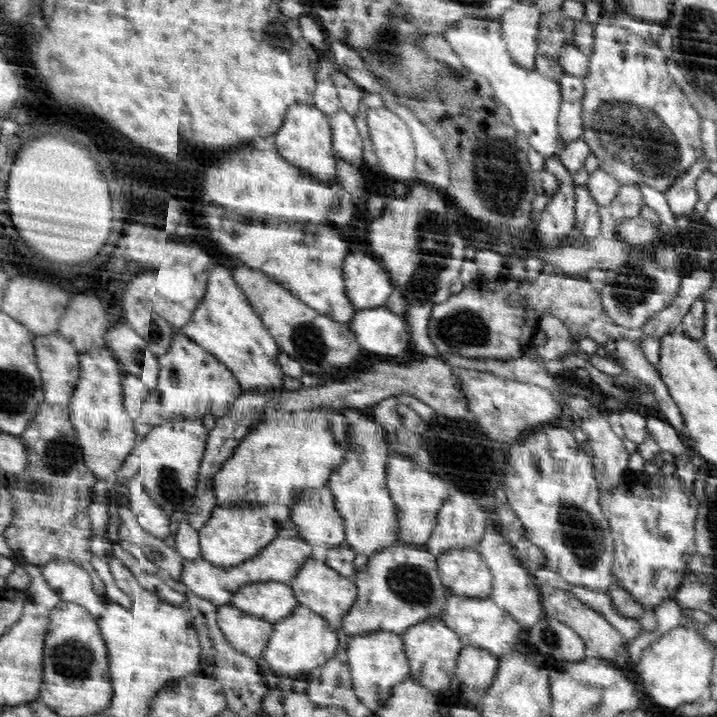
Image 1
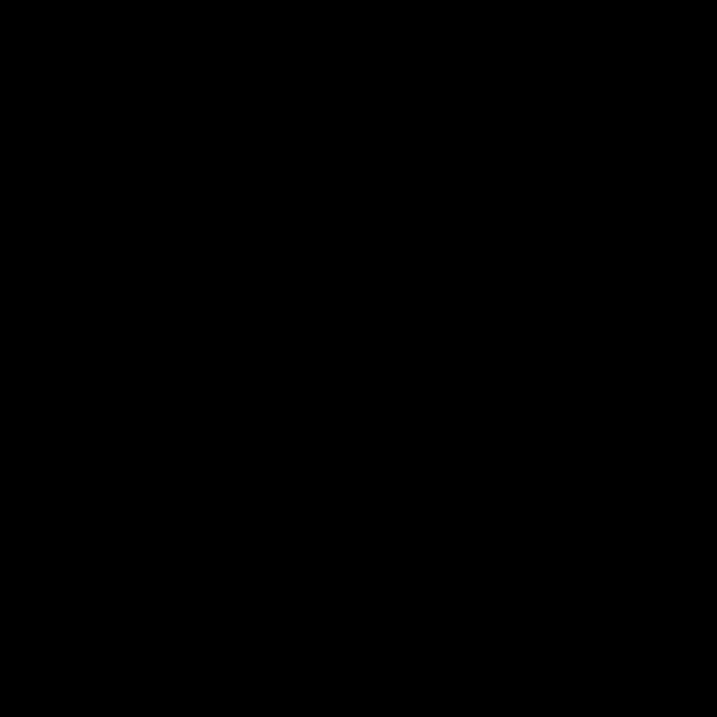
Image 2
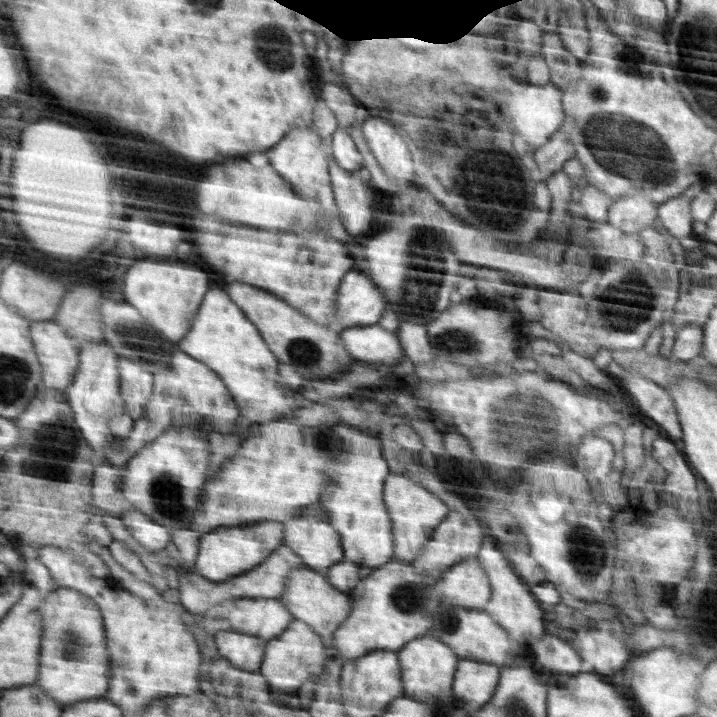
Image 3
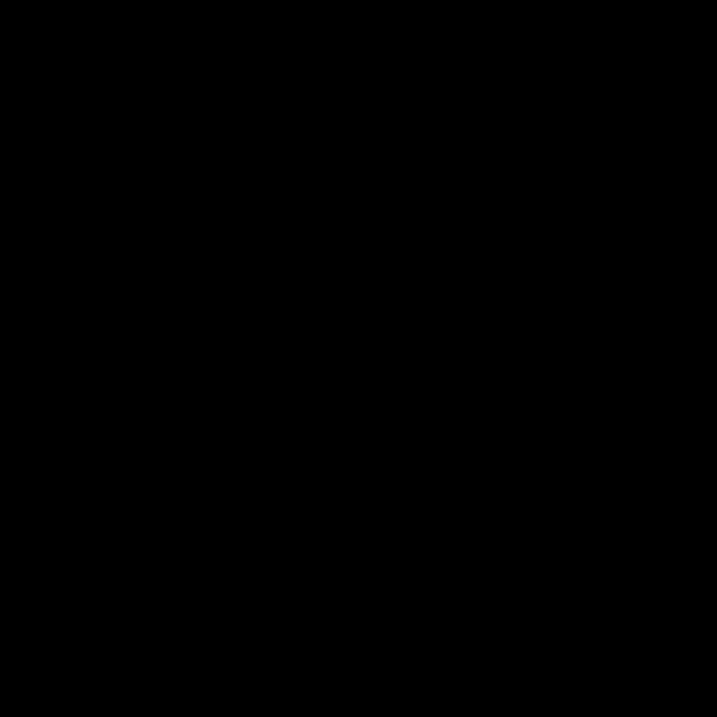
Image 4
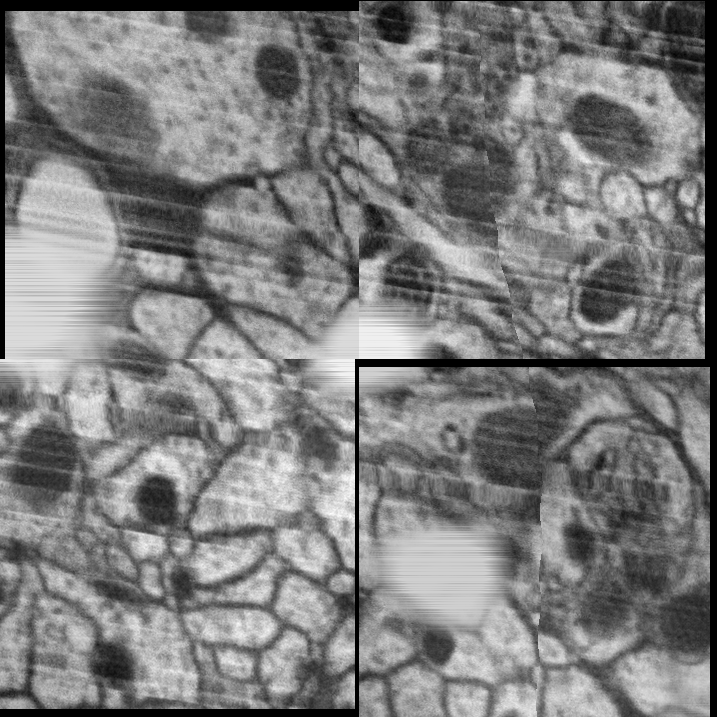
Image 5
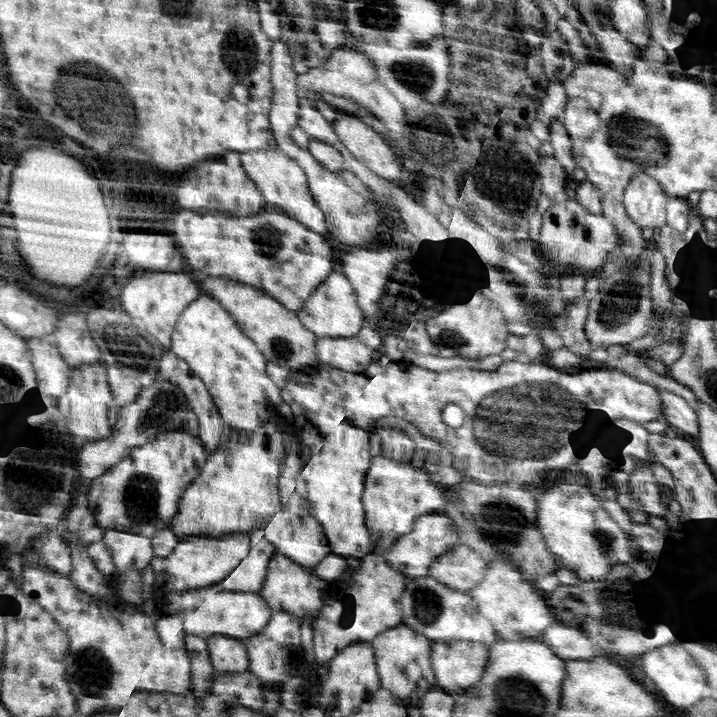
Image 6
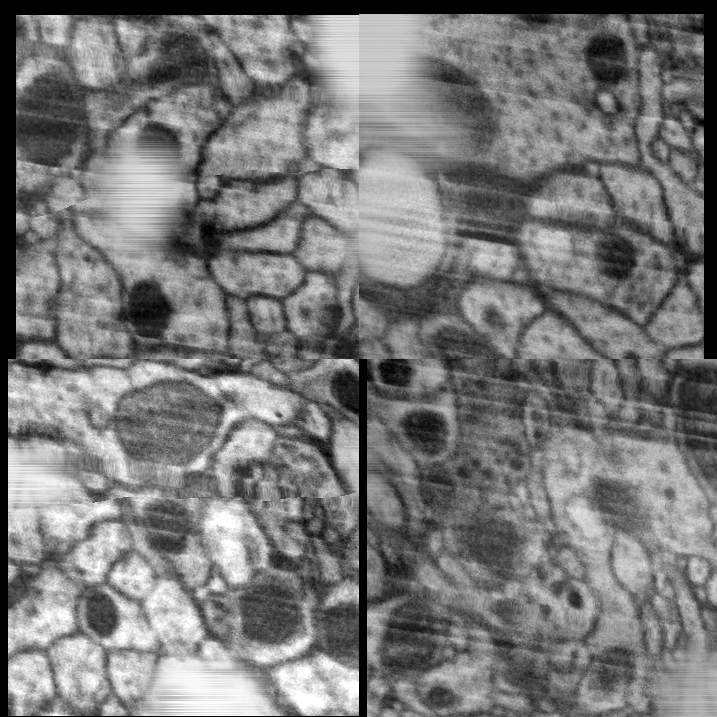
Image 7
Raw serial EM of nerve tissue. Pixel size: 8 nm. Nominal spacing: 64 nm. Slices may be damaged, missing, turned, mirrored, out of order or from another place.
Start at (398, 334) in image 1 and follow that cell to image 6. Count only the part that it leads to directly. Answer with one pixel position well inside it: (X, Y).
(349, 354)

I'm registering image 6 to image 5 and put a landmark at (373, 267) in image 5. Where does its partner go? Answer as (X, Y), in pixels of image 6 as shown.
(379, 263)

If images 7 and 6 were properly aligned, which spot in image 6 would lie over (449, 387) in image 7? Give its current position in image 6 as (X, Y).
(441, 33)

